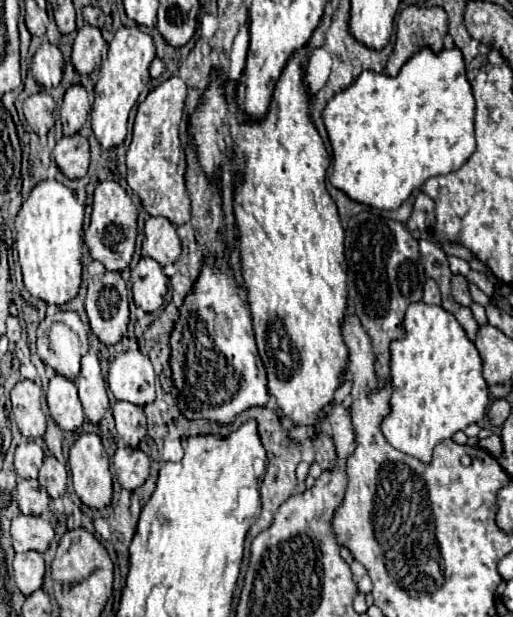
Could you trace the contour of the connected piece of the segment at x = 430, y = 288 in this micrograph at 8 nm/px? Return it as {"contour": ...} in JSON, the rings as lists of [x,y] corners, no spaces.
{"contour":[[[428,279],[426,285],[424,285],[424,299],[422,301],[428,303],[428,305],[440,305],[442,303],[440,289],[438,289],[438,285],[432,279]]]}

